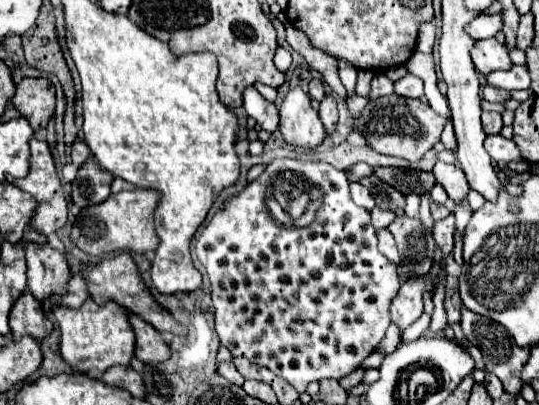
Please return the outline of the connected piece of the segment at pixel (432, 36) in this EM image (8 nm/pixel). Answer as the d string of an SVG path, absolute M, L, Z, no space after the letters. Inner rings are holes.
M430 21L430 23L424 23L420 27L420 33L418 33L418 51L424 51L424 53L430 53L432 47L434 47L434 41L436 41L436 23Z

